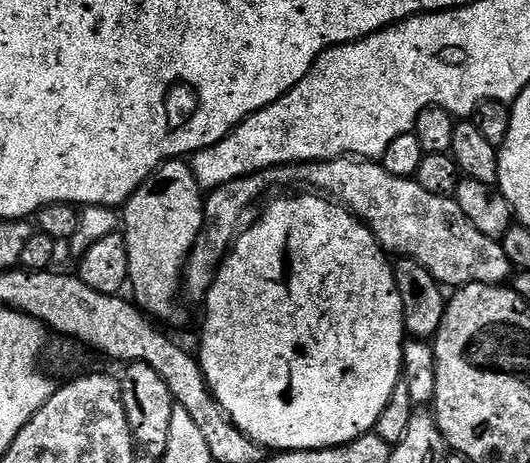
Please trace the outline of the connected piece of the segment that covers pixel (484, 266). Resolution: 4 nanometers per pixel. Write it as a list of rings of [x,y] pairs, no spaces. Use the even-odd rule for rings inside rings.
[[[348,157],[328,159],[326,163],[268,167],[258,175],[234,179],[210,192],[203,204],[203,228],[193,249],[187,254],[181,278],[182,290],[193,302],[202,304],[206,300],[207,291],[219,272],[219,264],[231,250],[231,244],[240,230],[239,222],[243,214],[270,187],[287,189],[290,183],[304,183],[307,186],[304,188],[322,193],[346,207],[371,230],[384,251],[395,257],[417,261],[444,288],[458,289],[469,283],[503,285],[512,278],[513,268],[505,257],[502,242],[485,237],[485,233],[477,233],[477,229],[469,225],[465,213],[461,213],[455,204],[454,198],[429,193],[429,189],[421,189],[414,178],[393,177],[383,168],[382,162]]]

